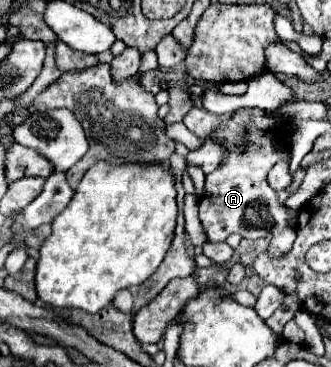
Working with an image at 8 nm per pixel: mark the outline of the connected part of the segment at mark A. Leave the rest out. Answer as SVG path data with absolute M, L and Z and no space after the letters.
M237 111L231 121L219 125L213 135L231 149L231 155L219 169L215 169L215 173L207 175L205 195L199 199L199 219L207 241L221 243L231 234L241 235L245 239L261 239L273 235L273 213L281 207L281 203L279 195L267 187L267 173L277 161L287 157L287 149L277 151L265 131L257 129L245 111Z

